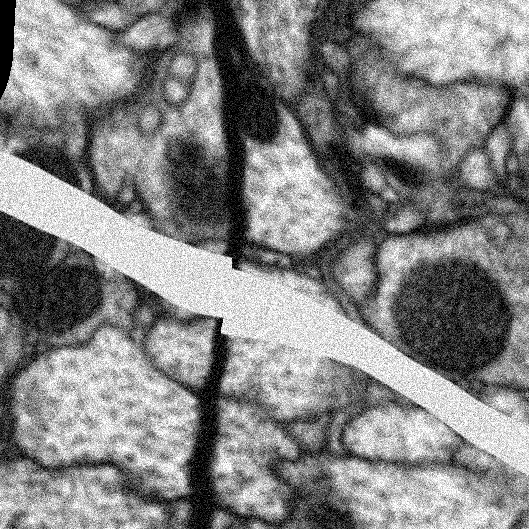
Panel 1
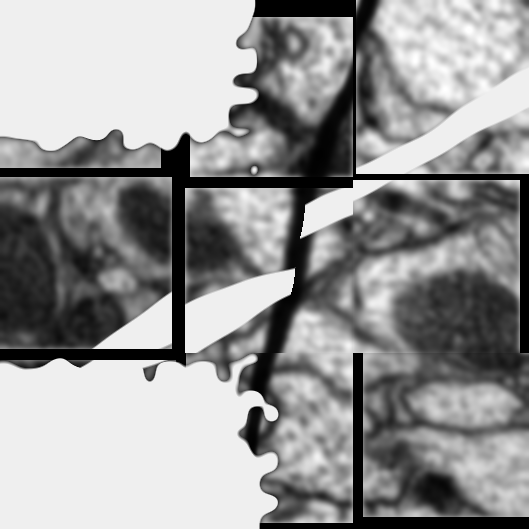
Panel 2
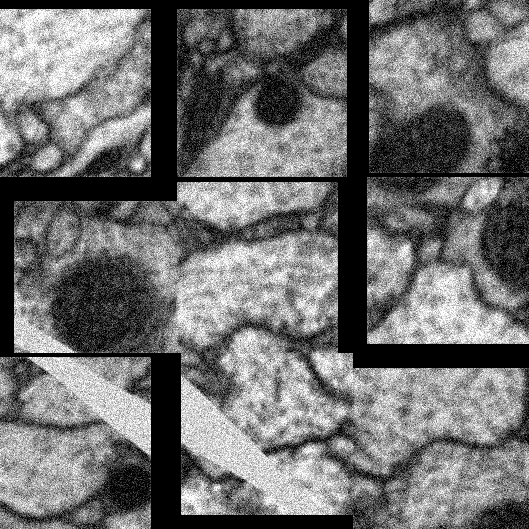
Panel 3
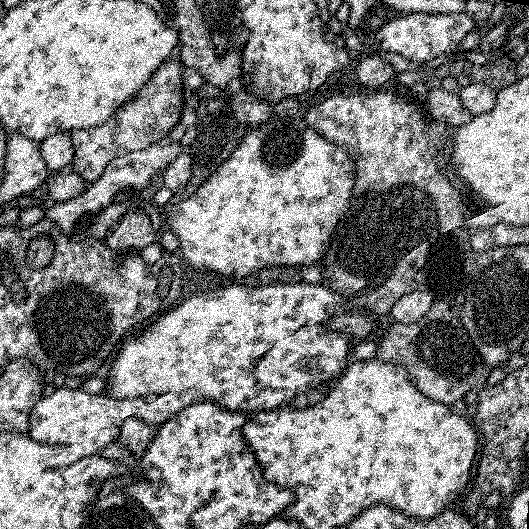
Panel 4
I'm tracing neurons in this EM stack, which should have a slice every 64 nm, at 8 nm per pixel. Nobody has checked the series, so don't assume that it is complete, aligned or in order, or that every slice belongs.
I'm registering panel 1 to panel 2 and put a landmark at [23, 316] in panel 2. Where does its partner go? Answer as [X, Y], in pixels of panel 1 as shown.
[13, 270]

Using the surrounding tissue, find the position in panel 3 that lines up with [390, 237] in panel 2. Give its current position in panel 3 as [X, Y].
[154, 210]

